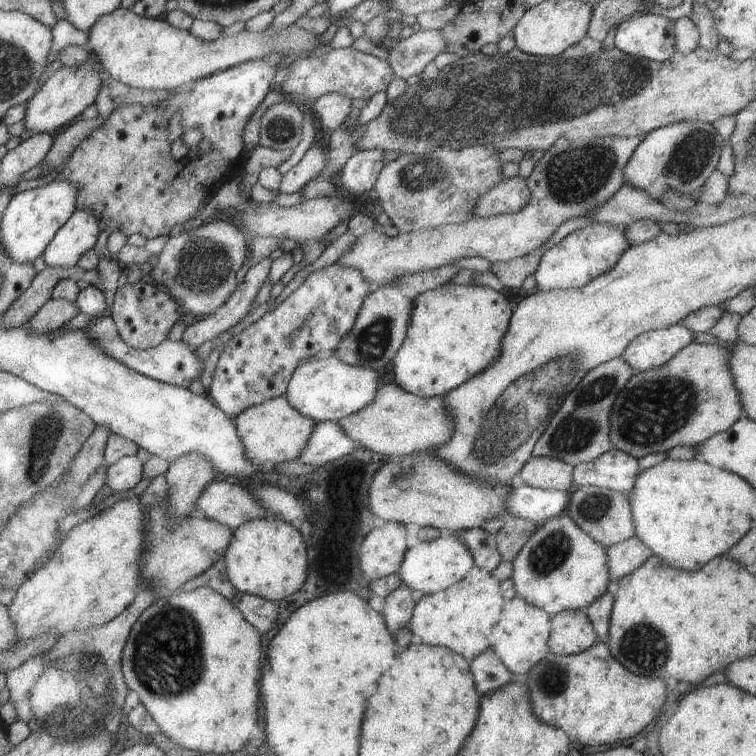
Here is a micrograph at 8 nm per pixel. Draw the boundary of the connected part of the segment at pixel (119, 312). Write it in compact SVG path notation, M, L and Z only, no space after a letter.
M149 277L126 283L117 288L114 302L111 304L111 316L122 340L135 349L156 348L162 341L168 339L170 329L178 323L182 316L177 300L162 286Z

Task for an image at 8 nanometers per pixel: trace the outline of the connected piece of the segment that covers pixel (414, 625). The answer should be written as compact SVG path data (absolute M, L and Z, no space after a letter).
M472 567L462 580L446 590L417 596L408 627L427 645L451 648L469 661L491 648L490 633L500 620L506 600L500 591L500 581L491 572Z

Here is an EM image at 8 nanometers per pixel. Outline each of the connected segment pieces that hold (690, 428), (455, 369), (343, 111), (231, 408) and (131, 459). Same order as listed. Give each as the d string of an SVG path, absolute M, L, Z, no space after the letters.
M692 342L687 344L684 348L682 348L682 350L679 350L666 364L663 364L658 368L634 373L634 376L628 380L628 382L624 385L624 388L618 391L618 396L614 401L610 415L609 437L614 448L624 451L630 456L642 458L650 453L666 453L671 448L680 445L696 448L699 444L708 440L710 436L714 436L714 434L718 434L718 432L722 432L726 430L726 428L730 428L730 426L732 426L741 416L744 415L744 413L745 410L741 403L740 393L735 387L735 382L729 369L729 350L716 344L698 344Z
M453 281L421 292L413 299L413 309L406 338L391 360L390 376L398 386L419 397L447 395L488 368L500 356L503 336L509 327L512 312L510 300L498 290L480 285L458 285Z
M330 93L310 102L315 118L322 122L323 128L337 129L348 114L352 112L352 100L349 96Z
M340 263L324 267L309 274L303 283L286 300L279 301L272 311L268 311L253 325L234 335L224 346L212 376L209 394L213 403L234 418L247 408L270 399L281 397L287 391L288 383L295 368L309 358L333 353L340 339L343 339L355 325L363 300L372 292L369 282L361 271L342 266Z
M125 456L109 465L105 483L114 491L127 491L142 480L142 466L138 456Z

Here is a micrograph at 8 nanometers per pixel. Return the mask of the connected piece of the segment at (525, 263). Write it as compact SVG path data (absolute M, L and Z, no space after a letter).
M536 250L517 259L493 262L492 272L503 282L504 286L508 288L520 288L524 279L529 274L536 272L540 261L540 252Z

